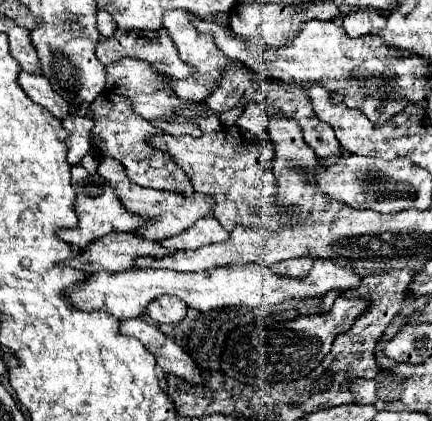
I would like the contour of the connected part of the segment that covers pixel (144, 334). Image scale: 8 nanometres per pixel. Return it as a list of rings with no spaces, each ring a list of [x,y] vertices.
[[[143,318],[121,322],[121,334],[137,338],[155,358],[163,374],[177,374],[187,382],[201,382],[201,370],[193,362],[191,354],[183,352],[171,338],[167,338],[155,324]]]

